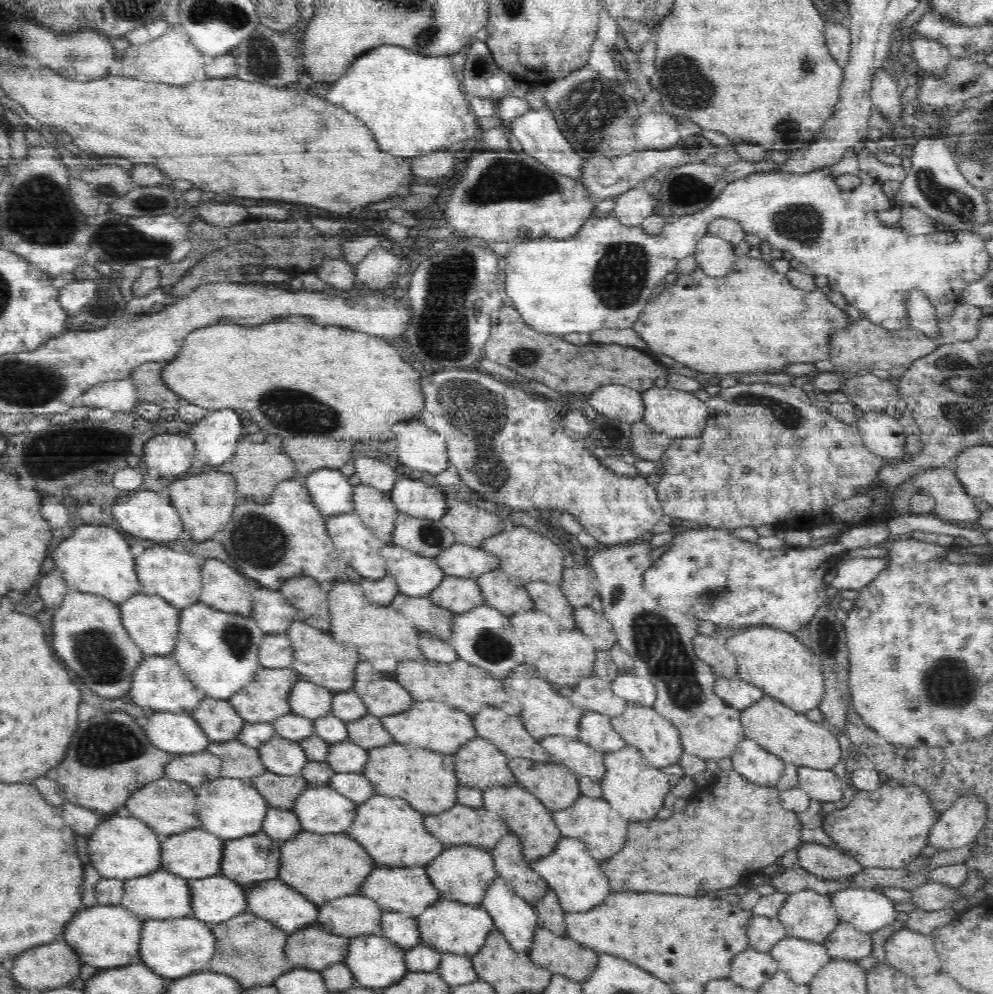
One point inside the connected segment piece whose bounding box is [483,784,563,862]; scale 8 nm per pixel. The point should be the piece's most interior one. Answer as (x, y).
(528, 818)

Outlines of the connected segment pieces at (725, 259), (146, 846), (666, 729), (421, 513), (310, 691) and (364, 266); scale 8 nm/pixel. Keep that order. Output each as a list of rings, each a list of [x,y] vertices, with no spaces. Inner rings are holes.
[[[706,233],[695,246],[698,268],[711,277],[726,276],[733,267],[735,246],[718,235]]]
[[[112,816],[108,820],[102,820],[95,830],[96,832],[88,840],[88,852],[90,852],[90,864],[103,878],[131,879],[161,868],[162,837],[152,832],[139,818]]]
[[[628,703],[622,714],[611,717],[611,725],[626,741],[626,745],[640,750],[650,766],[662,768],[676,764],[684,754],[678,729],[669,720],[658,714],[653,707]]]
[[[397,480],[388,496],[400,513],[416,518],[438,522],[446,514],[445,494],[440,492],[440,488],[420,480]]]
[[[300,678],[290,691],[289,707],[292,713],[313,720],[330,714],[333,696],[334,691]]]
[[[380,245],[354,266],[356,279],[364,282],[368,288],[381,292],[393,286],[399,276],[398,260],[394,250],[387,250]]]

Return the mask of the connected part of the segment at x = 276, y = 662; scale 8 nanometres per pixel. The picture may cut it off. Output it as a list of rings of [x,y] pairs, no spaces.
[[[287,633],[265,635],[259,644],[258,658],[264,668],[290,667],[294,660],[294,649]]]

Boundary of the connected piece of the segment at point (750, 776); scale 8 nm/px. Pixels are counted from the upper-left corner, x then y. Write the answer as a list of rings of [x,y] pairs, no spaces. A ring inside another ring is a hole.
[[[754,740],[740,742],[730,758],[732,769],[754,784],[774,787],[783,776],[785,762]]]

